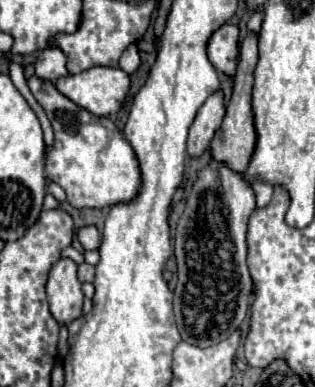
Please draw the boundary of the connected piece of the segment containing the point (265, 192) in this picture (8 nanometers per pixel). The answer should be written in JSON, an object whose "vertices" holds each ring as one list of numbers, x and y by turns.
{"vertices":[[256,181,256,183,252,185,252,189,254,189,254,195,256,195,256,205,258,205,260,209,266,207,268,201,272,199,272,187,266,185,266,183,262,183,262,181]]}

